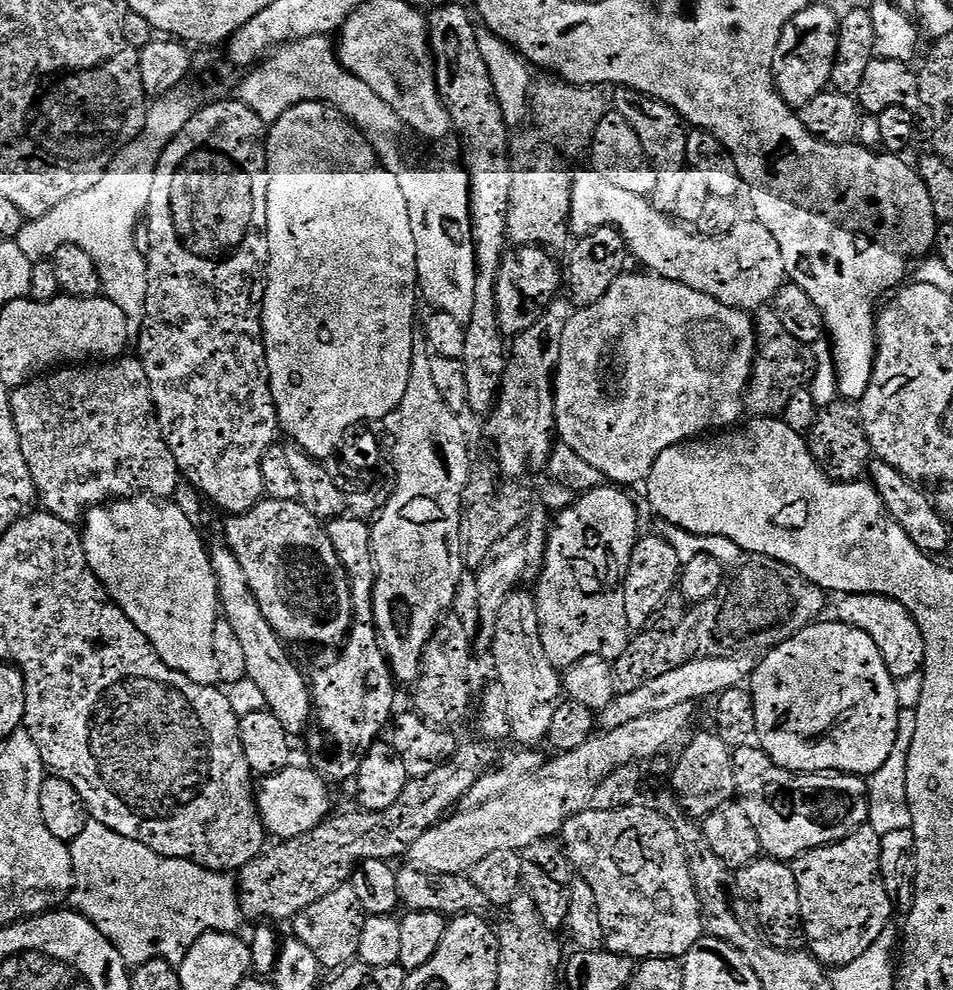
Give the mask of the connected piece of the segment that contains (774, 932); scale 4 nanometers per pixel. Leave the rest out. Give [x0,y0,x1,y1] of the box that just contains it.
[734,858,802,946]

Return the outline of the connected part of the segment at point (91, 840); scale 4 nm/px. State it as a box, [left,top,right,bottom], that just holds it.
[69,820,186,968]

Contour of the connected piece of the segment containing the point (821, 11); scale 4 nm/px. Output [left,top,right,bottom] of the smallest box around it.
[770,3,841,106]

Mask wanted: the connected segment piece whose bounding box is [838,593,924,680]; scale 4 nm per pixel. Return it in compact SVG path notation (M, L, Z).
M872 593L843 595L840 602L839 621L866 633L883 656L888 673L895 680L908 678L919 673L924 660L924 642L913 615L895 600Z

